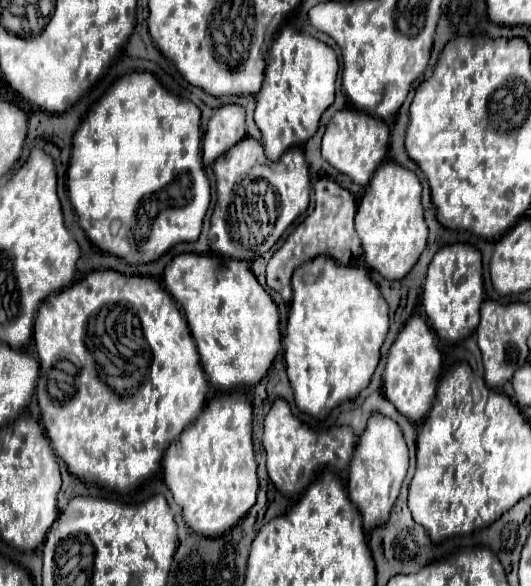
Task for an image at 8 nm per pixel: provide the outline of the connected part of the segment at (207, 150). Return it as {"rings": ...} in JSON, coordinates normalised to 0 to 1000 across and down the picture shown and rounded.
{"rings":[[[426,177],[403,191],[380,239],[380,273],[388,283],[463,232],[460,198],[460,184],[448,177]]]}

